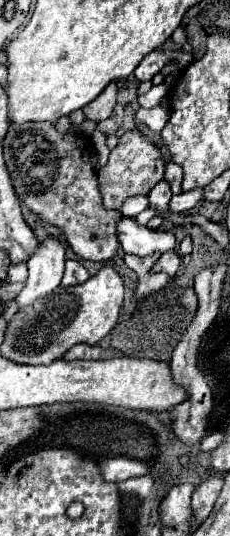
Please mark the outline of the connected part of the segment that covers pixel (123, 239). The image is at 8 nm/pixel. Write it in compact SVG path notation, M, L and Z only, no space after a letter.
M121 217L119 221L119 235L117 235L125 253L133 255L153 255L153 253L167 253L175 249L175 235L169 231L139 227L135 219Z

